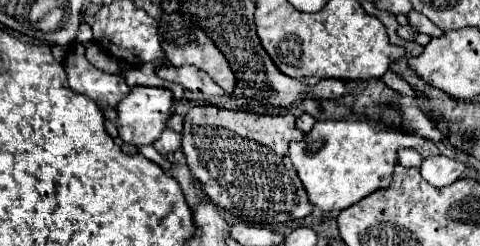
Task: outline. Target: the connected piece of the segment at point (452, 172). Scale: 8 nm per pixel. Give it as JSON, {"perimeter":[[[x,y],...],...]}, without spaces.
{"perimeter":[[[434,155],[426,157],[420,165],[420,175],[434,187],[446,187],[452,185],[456,179],[460,179],[460,173],[464,171],[464,165],[458,163],[456,159],[444,157],[444,155]]]}

